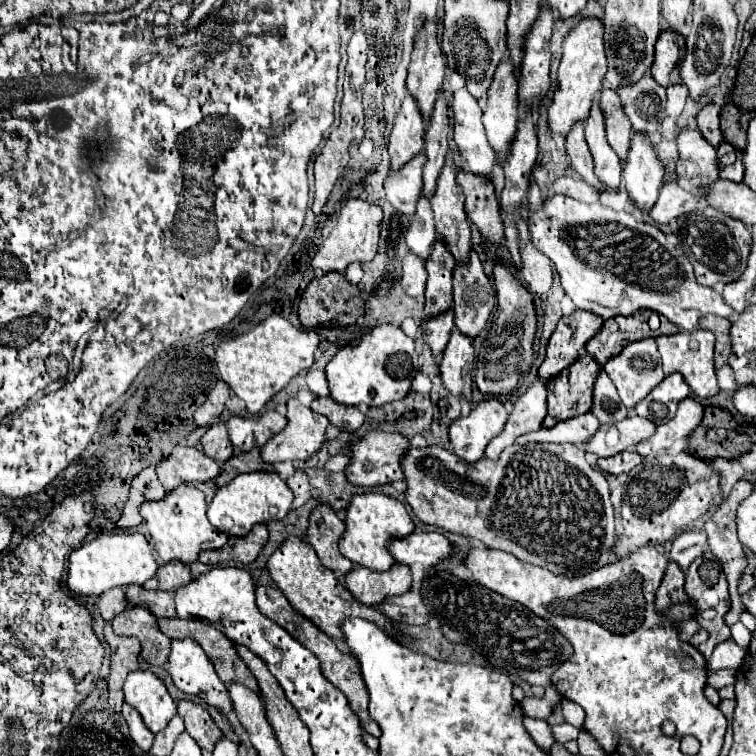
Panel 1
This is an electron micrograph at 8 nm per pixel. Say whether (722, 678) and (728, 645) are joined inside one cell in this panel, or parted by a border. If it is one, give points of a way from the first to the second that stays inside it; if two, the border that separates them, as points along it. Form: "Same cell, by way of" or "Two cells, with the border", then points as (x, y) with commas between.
Two cells, with the border (708, 673), (718, 672), (719, 670), (724, 669), (735, 669), (736, 671)

